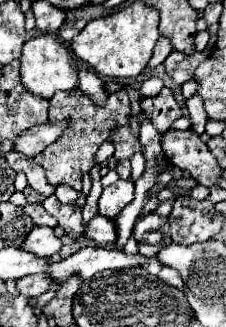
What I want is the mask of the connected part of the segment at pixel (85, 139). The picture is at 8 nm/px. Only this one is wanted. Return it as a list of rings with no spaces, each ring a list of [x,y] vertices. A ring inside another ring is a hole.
[[[79,88],[71,92],[59,92],[49,100],[49,122],[67,120],[67,130],[33,160],[43,166],[49,184],[67,184],[81,192],[81,176],[93,168],[97,148],[109,138],[113,130],[123,128],[123,158],[131,158],[135,152],[143,152],[143,146],[139,144],[139,134],[129,128],[129,118],[131,104],[125,88],[113,92],[109,96],[109,102],[105,102],[103,106],[95,106],[95,102],[91,102],[91,98],[87,98]]]

